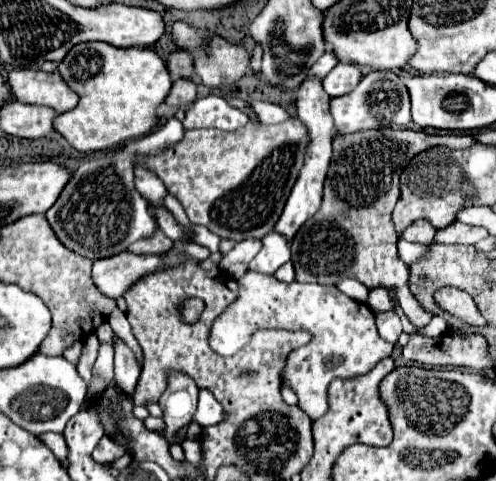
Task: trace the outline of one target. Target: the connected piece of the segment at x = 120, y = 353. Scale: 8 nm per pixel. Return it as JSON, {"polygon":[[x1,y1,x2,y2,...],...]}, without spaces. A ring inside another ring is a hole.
{"polygon":[[114,335,114,381,118,383,118,387,122,387,122,391,130,391,130,395,134,393,134,383,138,381,140,375,140,363,134,357,134,351]]}

